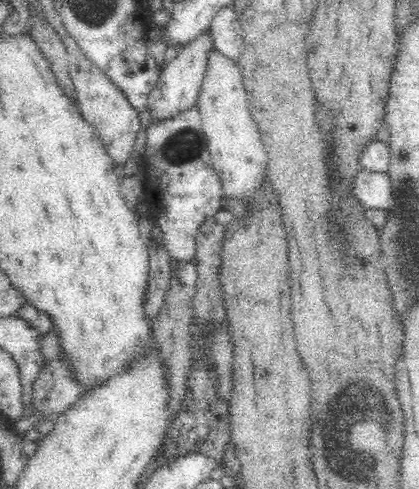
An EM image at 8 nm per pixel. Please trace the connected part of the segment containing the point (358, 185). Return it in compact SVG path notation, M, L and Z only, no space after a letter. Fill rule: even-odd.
M360 168L352 181L360 206L382 210L391 206L390 177L386 172L370 172Z

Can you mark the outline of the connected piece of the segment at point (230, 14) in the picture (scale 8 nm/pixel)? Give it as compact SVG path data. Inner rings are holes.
M235 7L222 8L211 21L209 32L213 36L215 50L228 57L232 62L240 58L244 47L241 23L238 21Z

